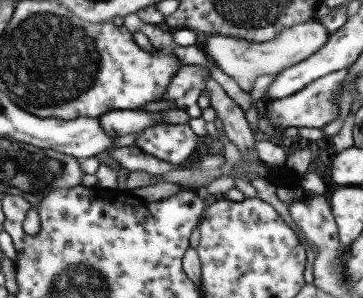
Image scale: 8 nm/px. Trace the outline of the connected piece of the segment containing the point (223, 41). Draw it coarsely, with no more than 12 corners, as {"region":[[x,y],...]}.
{"region":[[311,19],[275,41],[215,35],[207,57],[245,93],[261,75],[281,75],[331,39]]}

